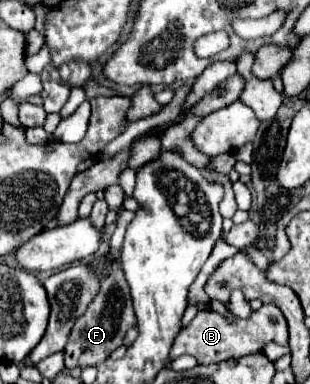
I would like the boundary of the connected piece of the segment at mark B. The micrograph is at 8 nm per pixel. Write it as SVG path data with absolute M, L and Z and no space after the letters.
M262 305L260 309L252 311L248 319L234 317L234 321L228 321L228 317L222 313L204 309L198 311L198 315L190 321L190 325L176 337L172 347L172 359L180 357L182 353L188 353L196 357L200 365L210 365L210 363L220 363L220 361L240 359L244 355L260 353L264 345L270 341L278 345L288 345L288 325L284 321L282 311L276 305Z

